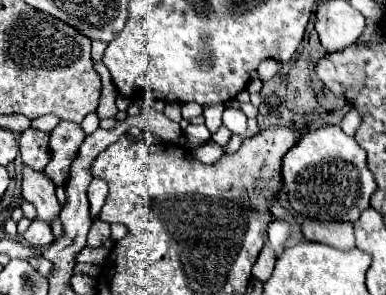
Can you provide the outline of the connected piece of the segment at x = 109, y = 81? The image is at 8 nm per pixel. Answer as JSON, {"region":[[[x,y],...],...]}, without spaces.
{"region":[[[97,62],[95,64],[95,70],[99,72],[101,80],[103,80],[103,92],[101,92],[101,98],[99,98],[99,108],[97,108],[97,116],[99,118],[115,118],[117,116],[117,106],[115,106],[115,100],[117,100],[117,88],[113,86],[113,78],[109,74],[109,70],[105,68],[103,62]]]}

